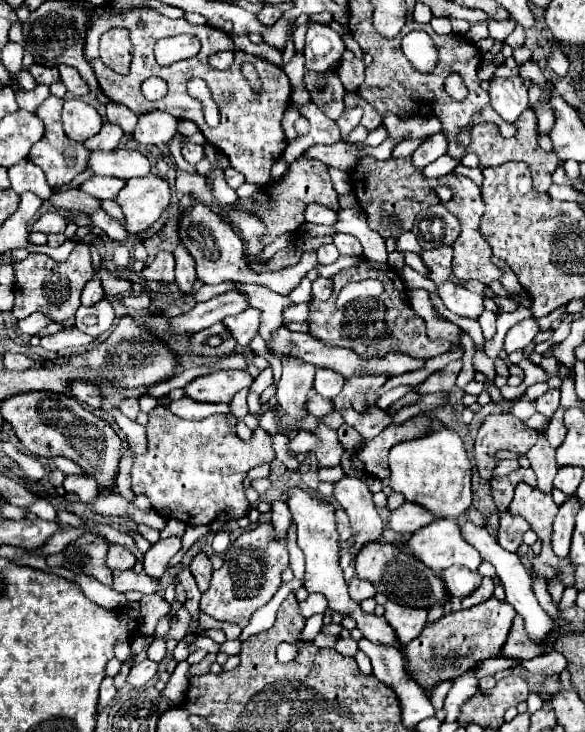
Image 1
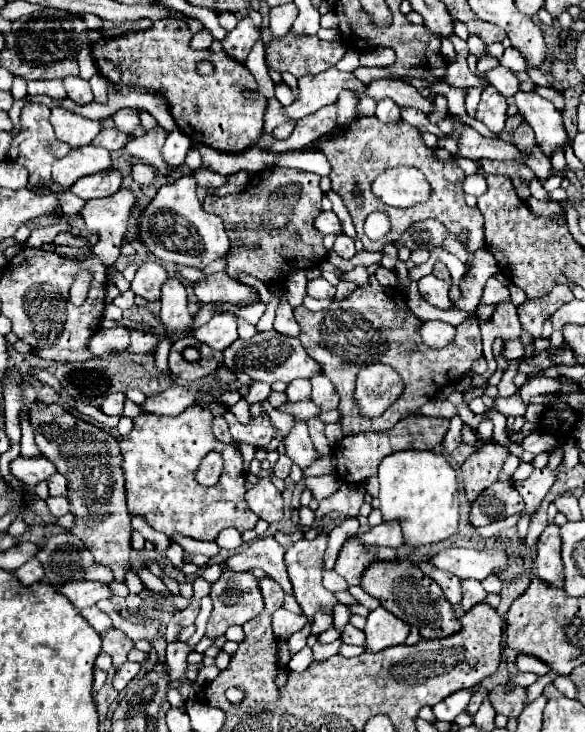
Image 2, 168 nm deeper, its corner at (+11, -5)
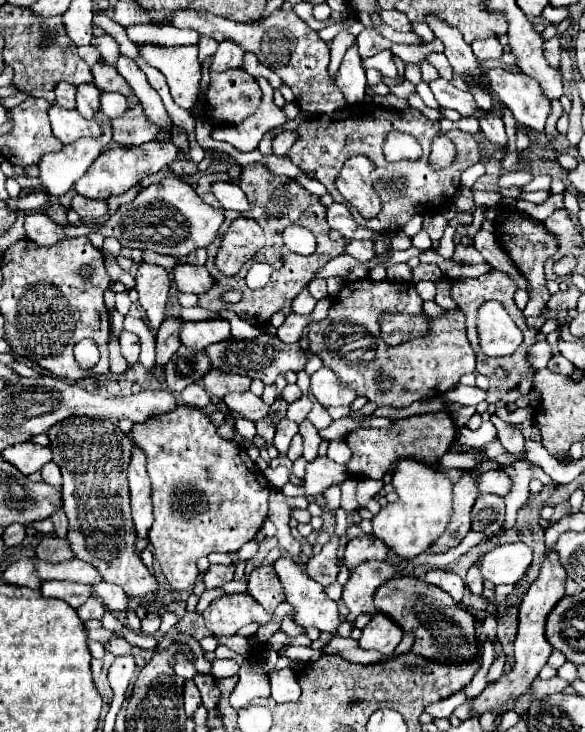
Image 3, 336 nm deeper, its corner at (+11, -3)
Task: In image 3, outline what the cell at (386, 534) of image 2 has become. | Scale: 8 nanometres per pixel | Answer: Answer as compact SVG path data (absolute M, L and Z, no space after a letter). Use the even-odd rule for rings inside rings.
M360 538L360 540L352 540L348 546L346 546L346 552L344 552L344 562L348 566L348 570L352 572L356 566L360 566L362 562L368 562L368 560L386 560L386 552L388 548L384 548L384 544L380 540L372 542L368 538Z

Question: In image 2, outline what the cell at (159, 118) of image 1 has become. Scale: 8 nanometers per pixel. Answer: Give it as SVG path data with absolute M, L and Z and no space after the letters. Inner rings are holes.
M122 108L122 110L114 112L112 118L114 118L114 124L118 130L128 132L132 136L136 136L140 132L140 116L134 108Z

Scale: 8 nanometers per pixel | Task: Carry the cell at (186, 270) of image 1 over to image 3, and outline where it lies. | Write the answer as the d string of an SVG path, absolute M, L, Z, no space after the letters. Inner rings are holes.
M168 318L162 322L158 336L156 336L156 366L164 368L168 360L178 352L180 348L180 320Z

